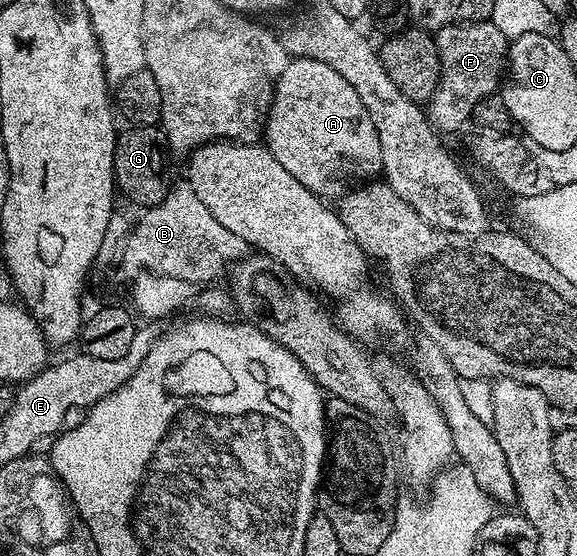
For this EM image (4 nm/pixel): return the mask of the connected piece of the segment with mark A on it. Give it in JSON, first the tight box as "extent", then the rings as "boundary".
{"extent":[264,57,382,199],"boundary":[[[295,57],[284,67],[284,75],[280,75],[274,88],[270,114],[266,116],[264,144],[284,171],[296,175],[308,191],[323,199],[341,198],[355,183],[377,178],[382,173],[380,135],[376,135],[376,123],[372,123],[372,115],[368,115],[368,107],[360,103],[356,87],[352,87],[340,71],[332,71],[328,63],[316,59]]]}

